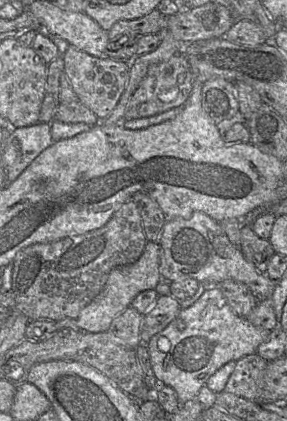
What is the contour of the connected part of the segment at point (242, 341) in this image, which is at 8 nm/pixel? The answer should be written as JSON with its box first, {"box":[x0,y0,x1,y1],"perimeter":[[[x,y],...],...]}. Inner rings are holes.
{"box":[148,285,270,404],"perimeter":[[[210,285],[190,307],[181,309],[177,317],[148,342],[148,351],[155,376],[172,387],[180,404],[196,399],[209,378],[230,361],[257,352],[270,331],[256,327],[237,315],[227,303],[218,285]]]}

